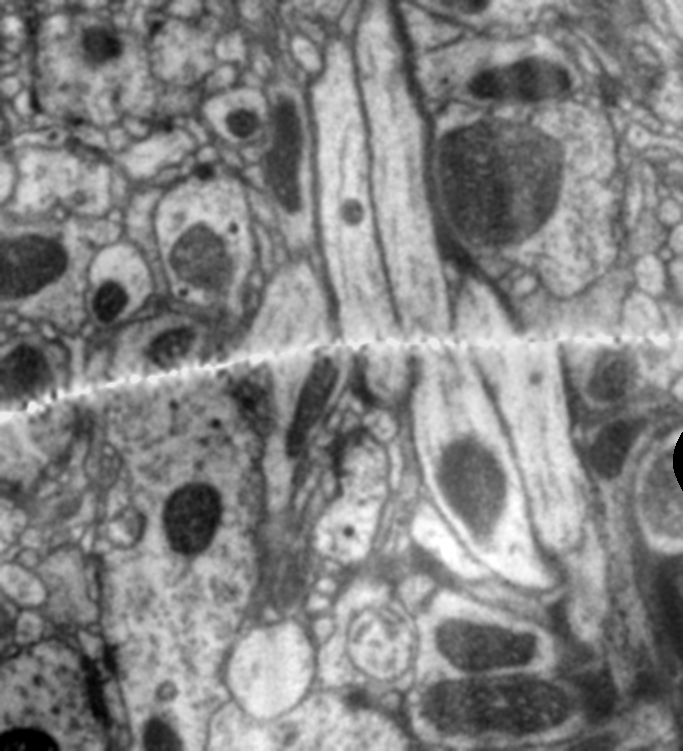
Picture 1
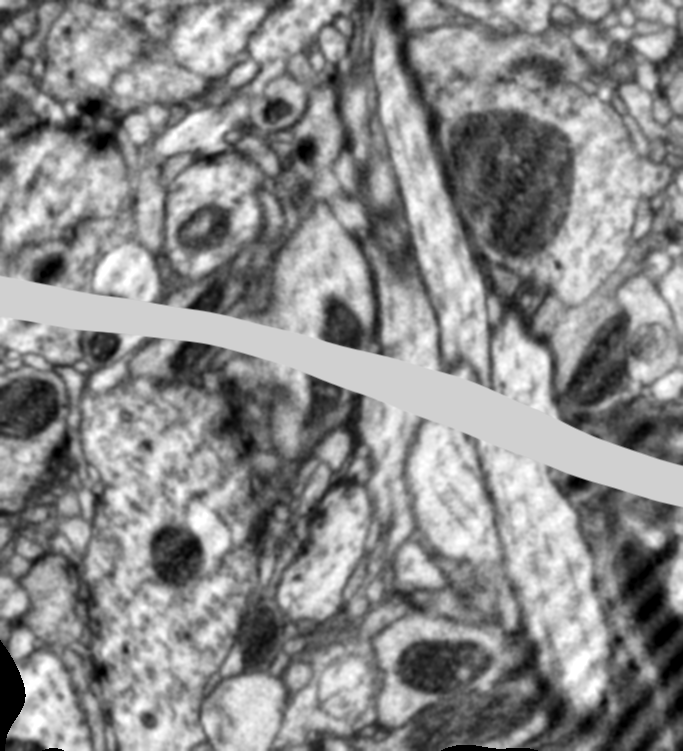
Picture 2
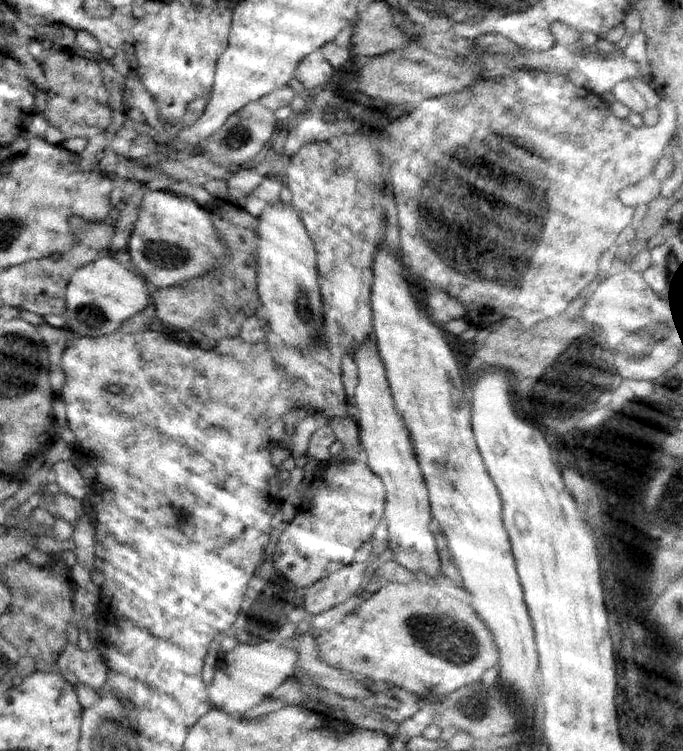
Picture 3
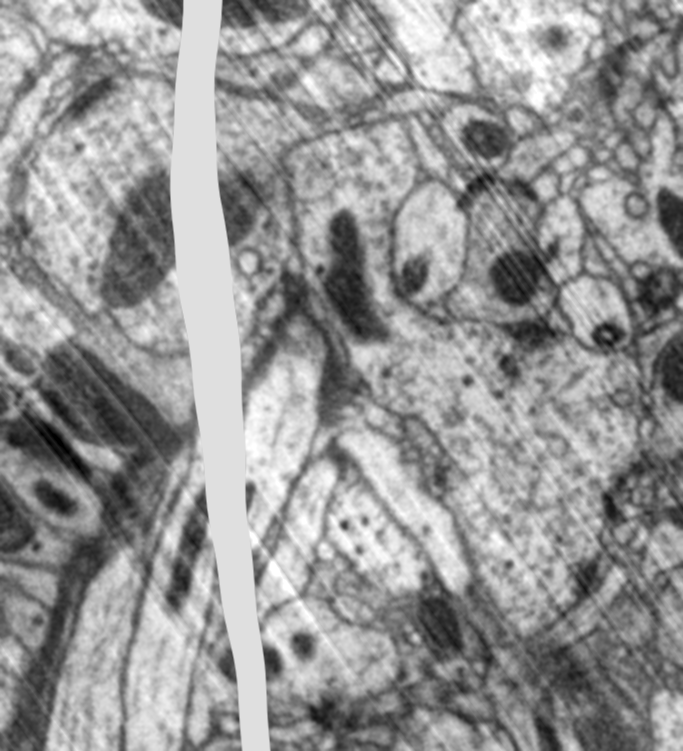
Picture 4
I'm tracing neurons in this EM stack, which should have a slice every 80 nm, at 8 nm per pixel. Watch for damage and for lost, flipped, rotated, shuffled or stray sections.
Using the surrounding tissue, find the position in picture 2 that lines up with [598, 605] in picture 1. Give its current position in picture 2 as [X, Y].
[582, 603]

